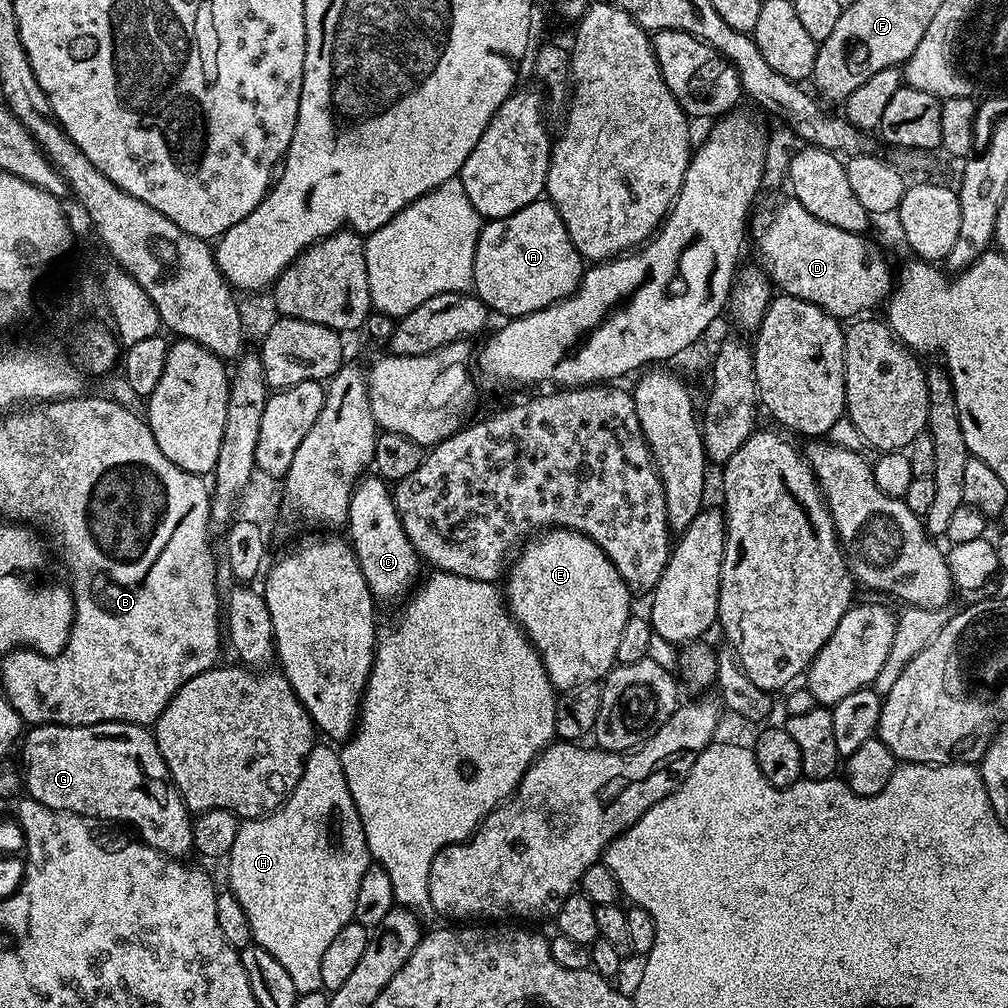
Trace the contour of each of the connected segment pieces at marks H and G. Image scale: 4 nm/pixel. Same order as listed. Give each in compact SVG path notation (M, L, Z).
M313 743L312 753L304 761L304 772L298 786L276 811L241 823L238 838L234 838L234 850L230 850L226 858L227 887L250 918L254 943L270 950L270 954L282 962L297 993L321 991L322 958L338 930L353 923L358 882L362 882L362 874L366 874L370 863L362 818L354 806L350 786L346 786L339 751L331 743L323 743Z
M107 720L105 724L87 724L86 726L66 726L65 724L38 724L29 727L23 733L22 745L24 749L20 752L20 760L24 763L24 776L22 772L22 784L28 787L27 795L45 804L46 807L52 808L54 812L72 812L75 816L82 816L96 820L121 820L124 824L133 824L140 831L139 839L151 848L157 848L166 856L175 856L177 858L187 857L187 852L193 851L192 847L192 821L187 806L184 805L184 799L181 798L180 792L176 785L172 783L172 775L162 758L162 754L156 745L155 735L147 727L139 724L124 724L121 720Z

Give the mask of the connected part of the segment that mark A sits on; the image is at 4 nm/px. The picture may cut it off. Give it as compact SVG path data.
M541 198L514 214L503 216L501 220L488 220L481 227L478 246L474 250L472 283L475 295L493 313L501 312L504 318L515 318L529 316L531 312L537 312L571 296L580 287L580 279L585 271L586 261L574 242L570 242L570 234L558 210L547 199Z

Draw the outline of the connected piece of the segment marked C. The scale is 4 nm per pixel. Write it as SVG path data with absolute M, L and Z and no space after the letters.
M365 474L354 486L346 536L352 545L352 551L356 553L368 589L377 601L407 597L417 587L422 576L422 557L417 554L416 547L406 534L400 515L396 512L393 489L379 476Z

